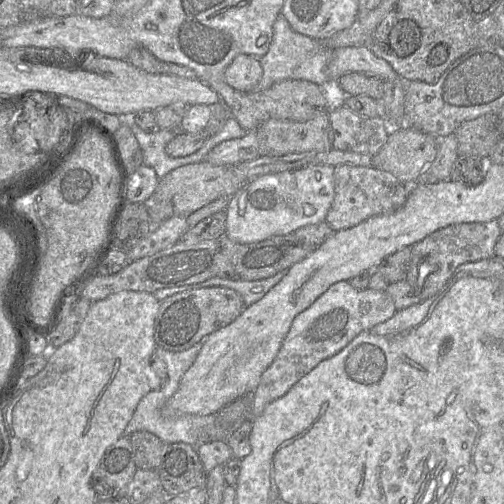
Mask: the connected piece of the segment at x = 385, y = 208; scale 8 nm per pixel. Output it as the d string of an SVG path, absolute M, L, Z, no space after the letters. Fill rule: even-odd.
M348 164L334 166L334 181L334 200L325 218L334 232L356 226L373 216L393 213L392 194L402 183L393 174L373 166Z

